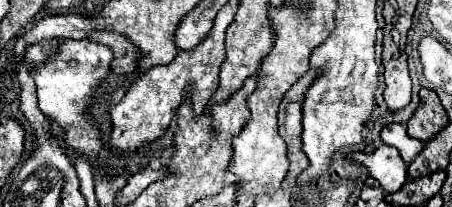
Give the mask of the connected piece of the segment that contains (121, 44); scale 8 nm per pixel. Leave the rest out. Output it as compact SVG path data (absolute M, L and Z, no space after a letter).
M90 30L88 40L112 48L114 60L110 68L114 74L132 74L138 68L138 60L142 54L130 40L126 40L124 34L118 34L114 30Z

